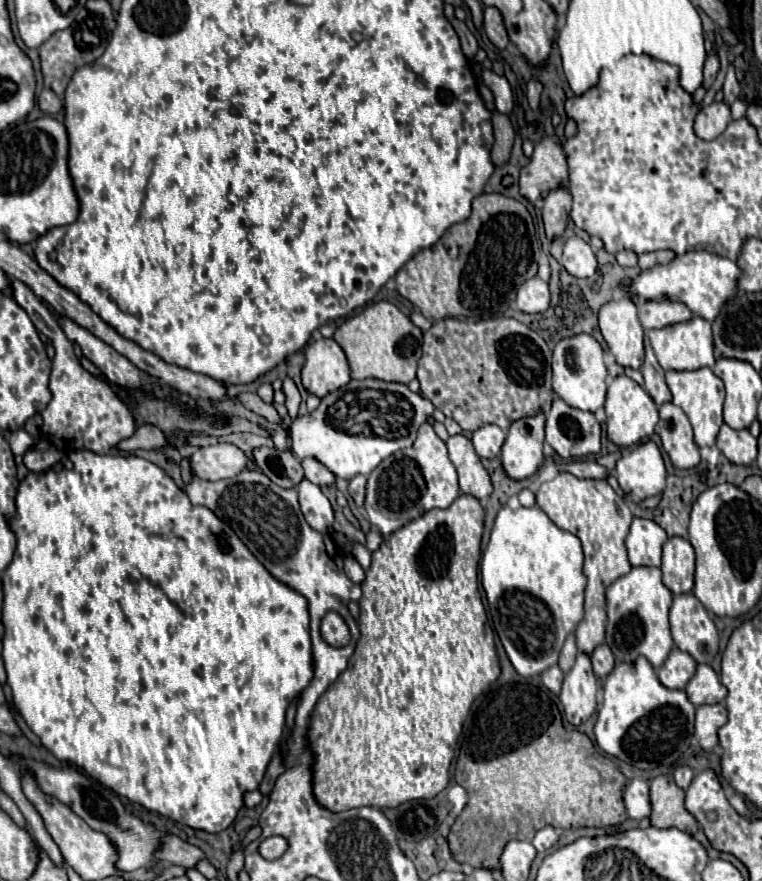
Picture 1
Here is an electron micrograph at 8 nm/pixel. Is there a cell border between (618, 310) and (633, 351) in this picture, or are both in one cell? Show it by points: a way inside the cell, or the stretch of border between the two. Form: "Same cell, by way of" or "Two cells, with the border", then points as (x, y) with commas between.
Same cell, by way of (626, 352)

